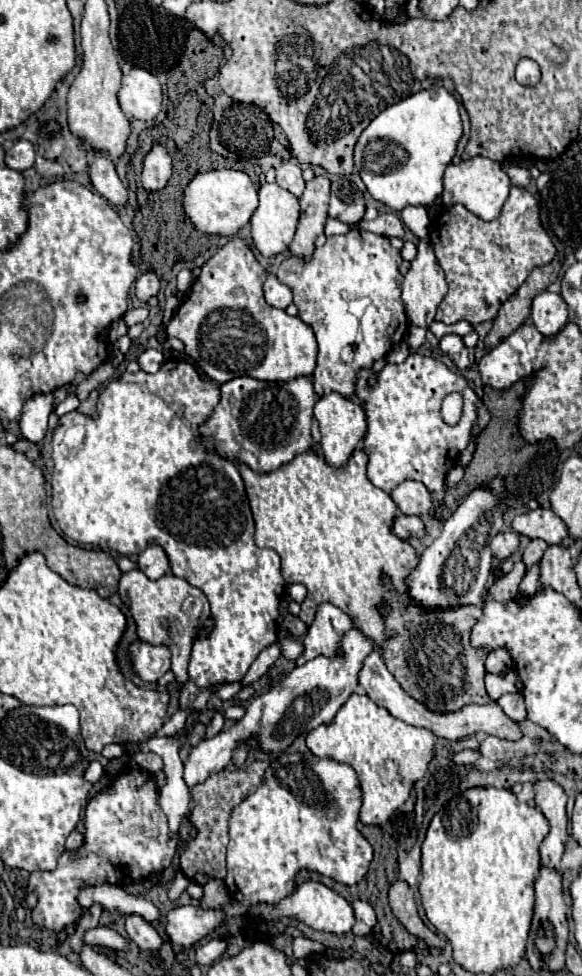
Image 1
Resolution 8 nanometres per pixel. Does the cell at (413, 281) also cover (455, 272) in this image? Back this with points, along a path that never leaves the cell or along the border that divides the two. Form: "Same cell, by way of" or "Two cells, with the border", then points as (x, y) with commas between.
Two cells, with the border (428, 236), (434, 247), (438, 264), (440, 264), (444, 271), (448, 285), (448, 293), (438, 306), (435, 321)

